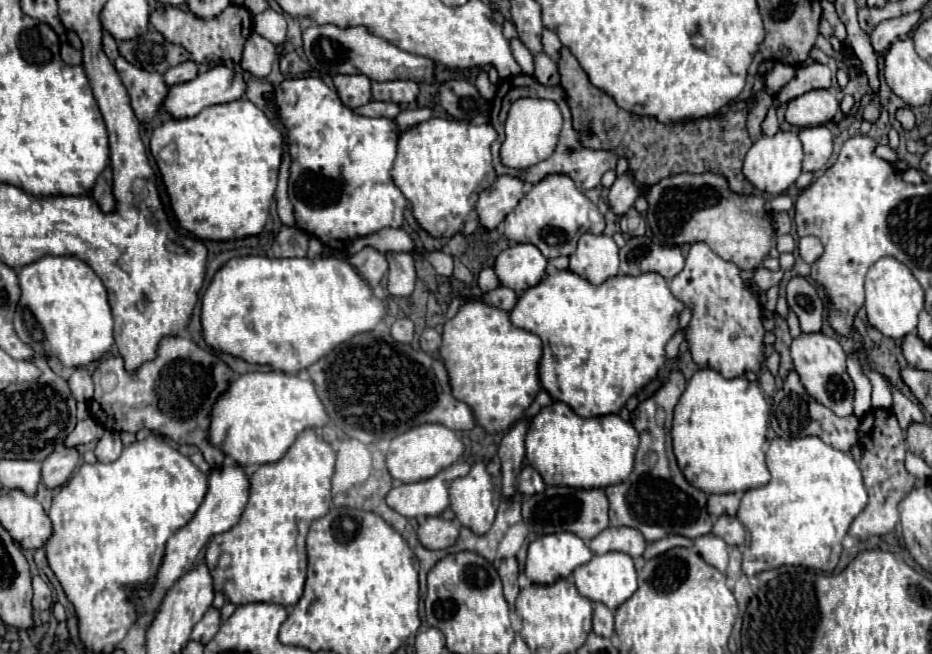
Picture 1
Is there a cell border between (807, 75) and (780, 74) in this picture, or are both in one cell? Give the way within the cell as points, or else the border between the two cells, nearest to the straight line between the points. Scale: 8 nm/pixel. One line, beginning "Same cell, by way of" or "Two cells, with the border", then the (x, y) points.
Two cells, with the border (775, 97), (775, 95), (782, 89), (782, 86), (785, 86), (788, 82), (790, 82), (790, 80), (792, 80), (795, 74), (795, 69)

